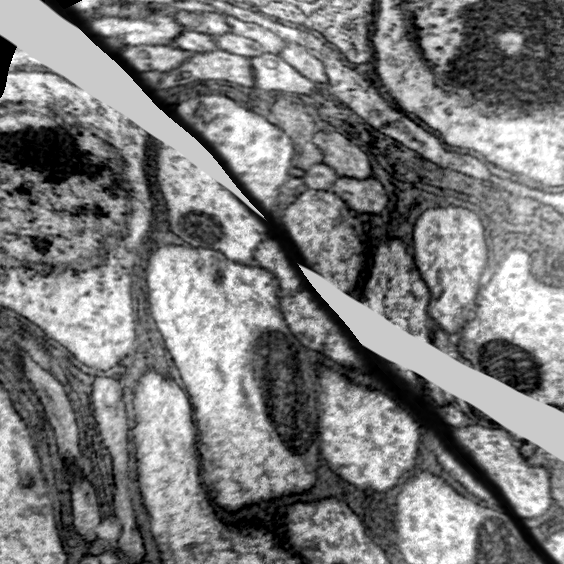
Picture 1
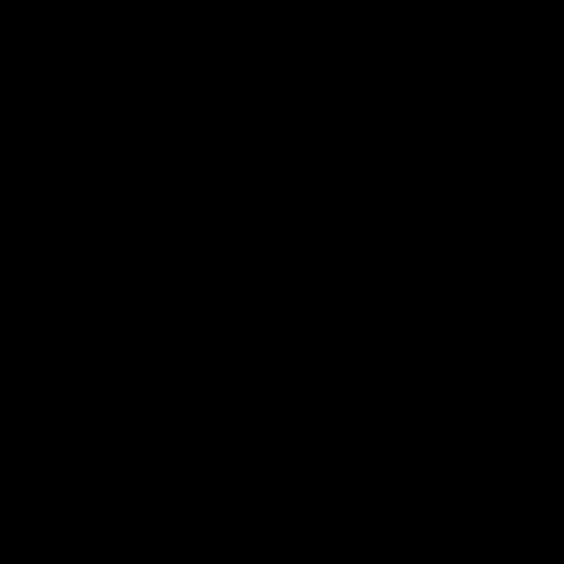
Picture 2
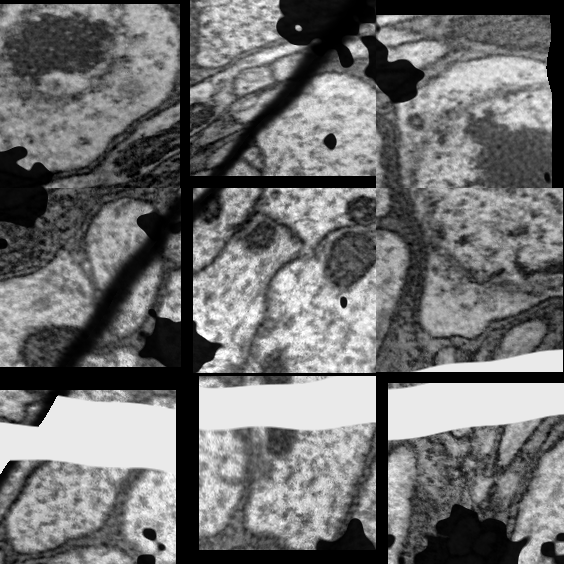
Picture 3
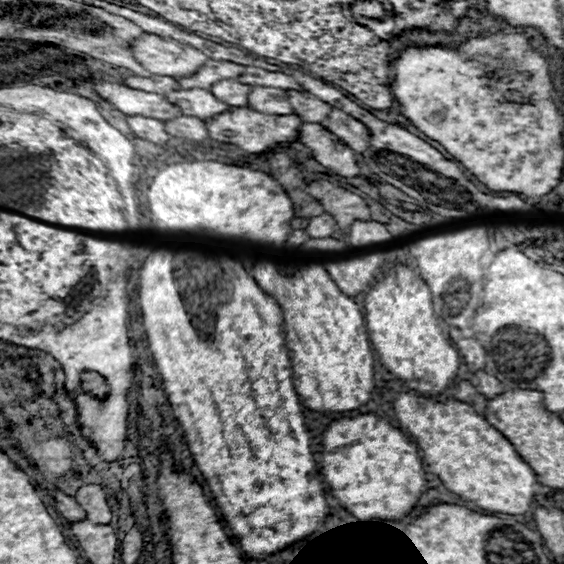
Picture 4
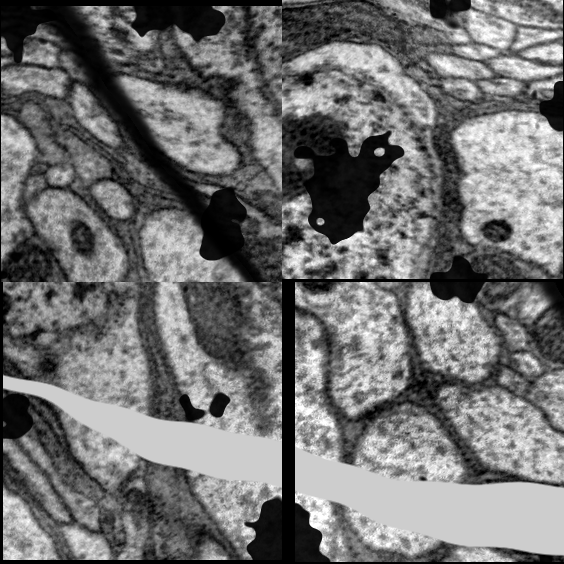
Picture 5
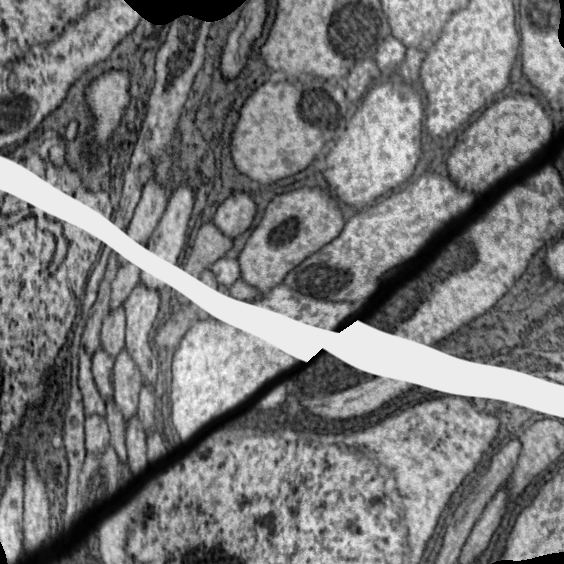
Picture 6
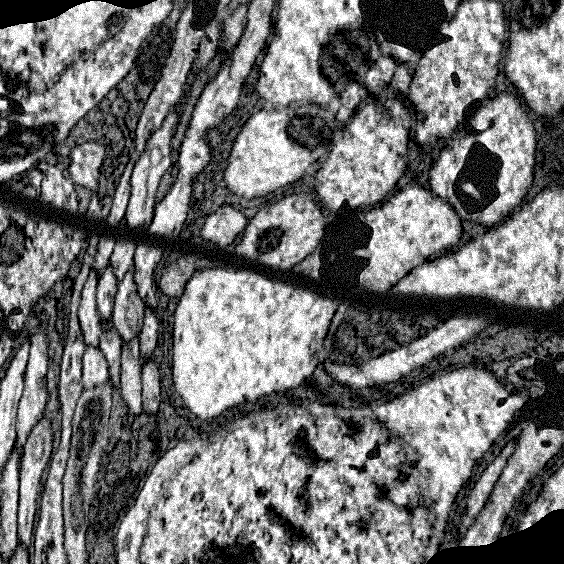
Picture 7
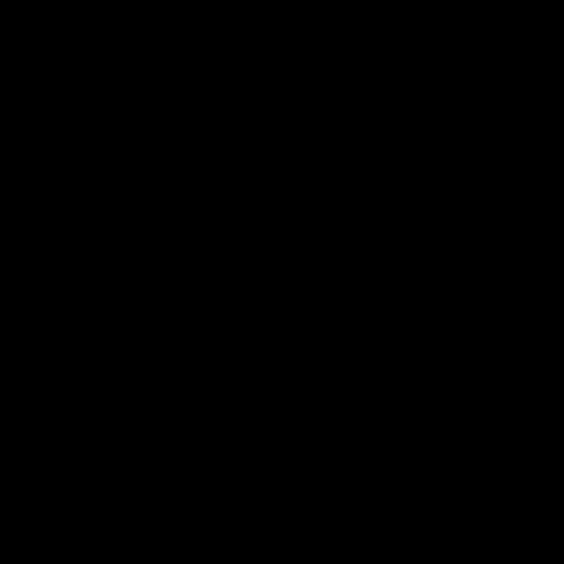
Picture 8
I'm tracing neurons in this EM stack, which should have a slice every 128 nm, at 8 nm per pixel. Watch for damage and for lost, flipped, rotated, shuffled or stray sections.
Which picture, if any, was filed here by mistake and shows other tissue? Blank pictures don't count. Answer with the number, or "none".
none

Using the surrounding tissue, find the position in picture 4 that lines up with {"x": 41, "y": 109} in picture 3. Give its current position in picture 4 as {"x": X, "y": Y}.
{"x": 527, "y": 129}

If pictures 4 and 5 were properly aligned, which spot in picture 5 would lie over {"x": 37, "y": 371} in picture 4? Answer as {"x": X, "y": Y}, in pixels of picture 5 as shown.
{"x": 51, "y": 367}

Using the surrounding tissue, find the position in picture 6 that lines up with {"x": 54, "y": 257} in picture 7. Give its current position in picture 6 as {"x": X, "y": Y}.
{"x": 55, "y": 316}

